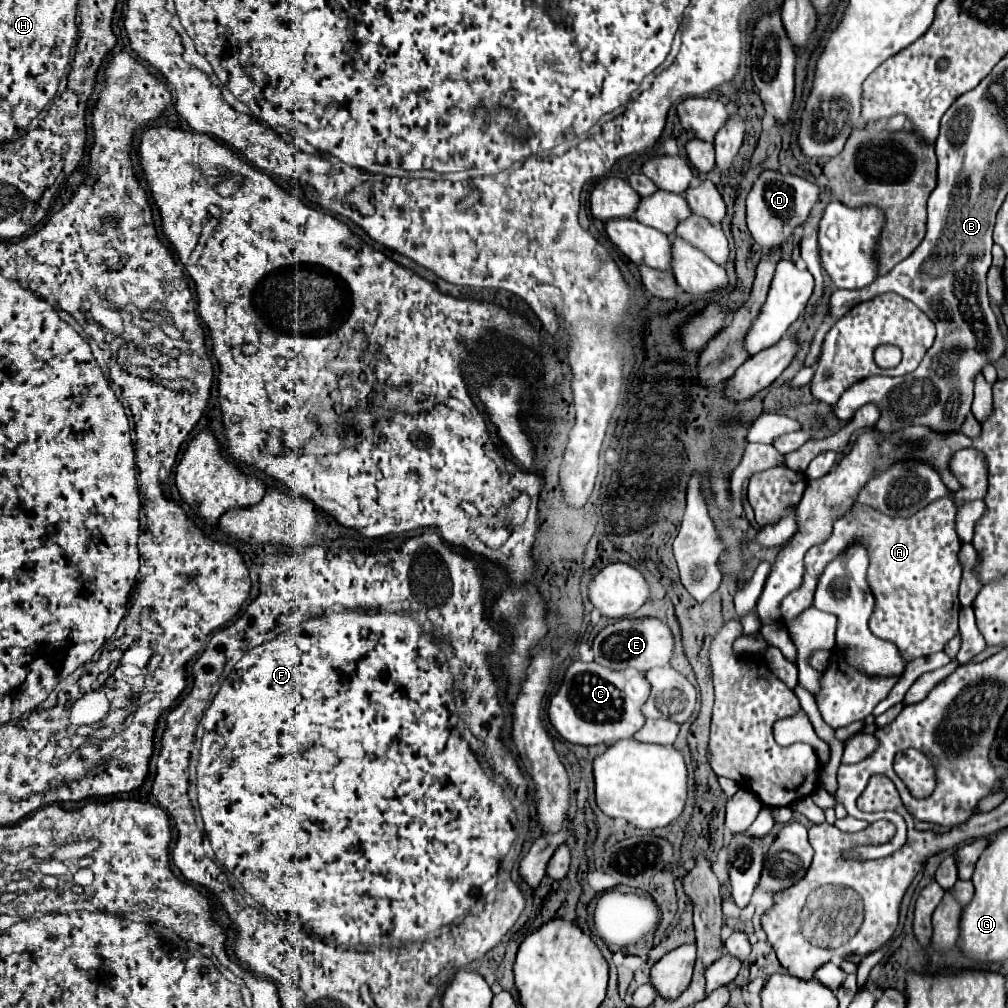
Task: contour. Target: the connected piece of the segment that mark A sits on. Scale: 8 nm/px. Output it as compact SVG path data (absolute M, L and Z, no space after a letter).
M950 498L932 502L910 518L892 518L872 508L856 508L846 518L833 524L830 537L806 552L802 586L792 590L780 602L780 624L796 618L800 610L812 604L816 584L824 568L850 544L860 544L868 550L870 570L868 586L876 598L876 614L872 614L868 628L874 636L892 642L904 662L944 650L946 642L958 632L958 584L962 566L958 562L960 538L954 528L956 504Z

